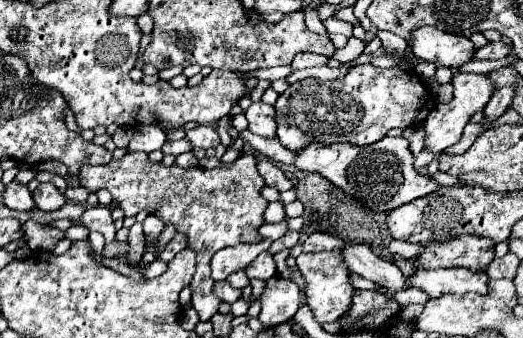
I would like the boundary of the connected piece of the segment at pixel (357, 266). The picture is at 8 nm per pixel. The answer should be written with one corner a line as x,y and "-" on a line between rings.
345,240
341,254
351,272
361,274
363,278
367,278
371,282
379,282
379,284
387,286
389,290
407,288
401,270
395,264
385,262
379,256
375,256
367,244
357,244
357,242

